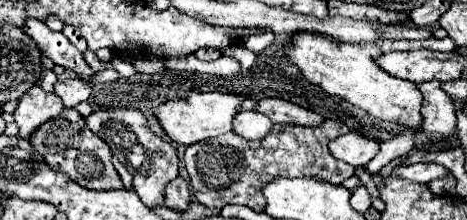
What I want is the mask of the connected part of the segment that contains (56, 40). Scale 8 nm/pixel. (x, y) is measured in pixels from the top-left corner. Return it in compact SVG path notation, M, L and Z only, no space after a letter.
M27 19L23 25L23 31L31 39L37 41L41 51L49 59L53 59L55 65L61 65L61 67L77 73L77 77L83 81L89 81L95 75L95 71L85 63L83 55L67 41L67 37L63 33L49 31L49 27L37 19Z

